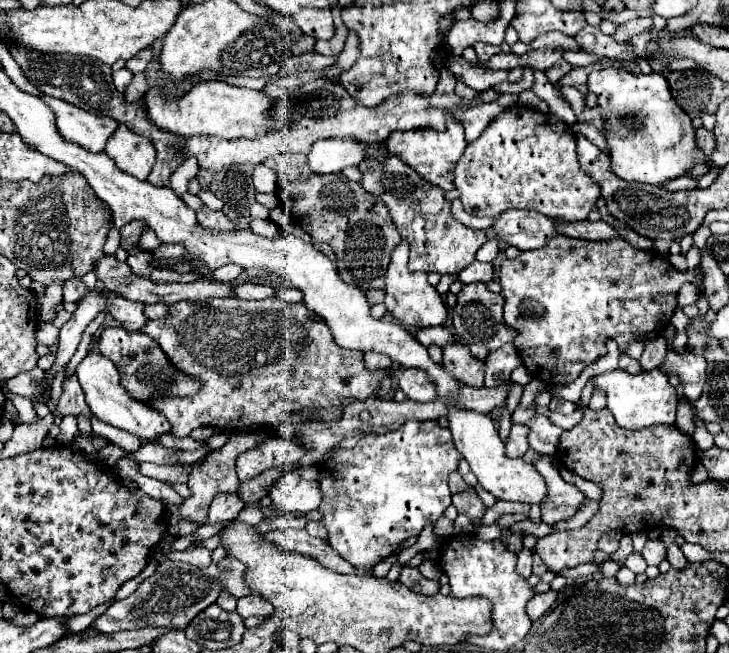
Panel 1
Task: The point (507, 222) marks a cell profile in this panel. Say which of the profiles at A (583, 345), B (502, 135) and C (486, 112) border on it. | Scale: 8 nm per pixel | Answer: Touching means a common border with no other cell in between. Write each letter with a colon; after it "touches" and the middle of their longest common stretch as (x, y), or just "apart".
A: touches (542, 246)
B: touches (525, 208)
C: apart

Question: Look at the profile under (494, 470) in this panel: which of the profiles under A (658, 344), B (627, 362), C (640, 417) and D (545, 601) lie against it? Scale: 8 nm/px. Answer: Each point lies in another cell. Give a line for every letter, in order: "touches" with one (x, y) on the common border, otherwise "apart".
A: apart
B: apart
C: apart
D: apart

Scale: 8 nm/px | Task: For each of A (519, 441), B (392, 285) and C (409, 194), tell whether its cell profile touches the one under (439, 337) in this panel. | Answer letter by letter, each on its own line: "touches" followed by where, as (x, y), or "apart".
A: apart
B: touches (432, 326)
C: apart

